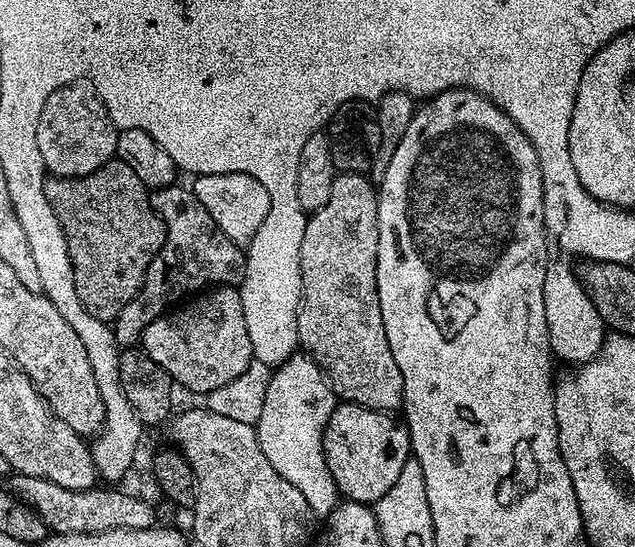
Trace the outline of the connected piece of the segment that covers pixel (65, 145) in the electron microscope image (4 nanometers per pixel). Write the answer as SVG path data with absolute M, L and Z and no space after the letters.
M87 83L64 85L58 91L54 91L42 107L42 115L36 124L36 152L43 168L51 176L85 177L98 171L98 167L102 167L107 161L116 157L117 132L117 127L110 119L102 99L91 85Z

